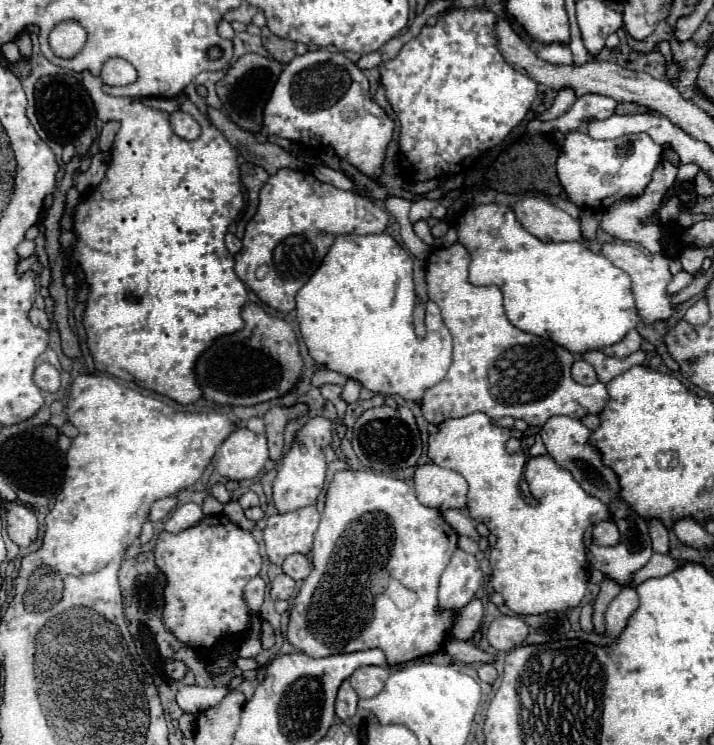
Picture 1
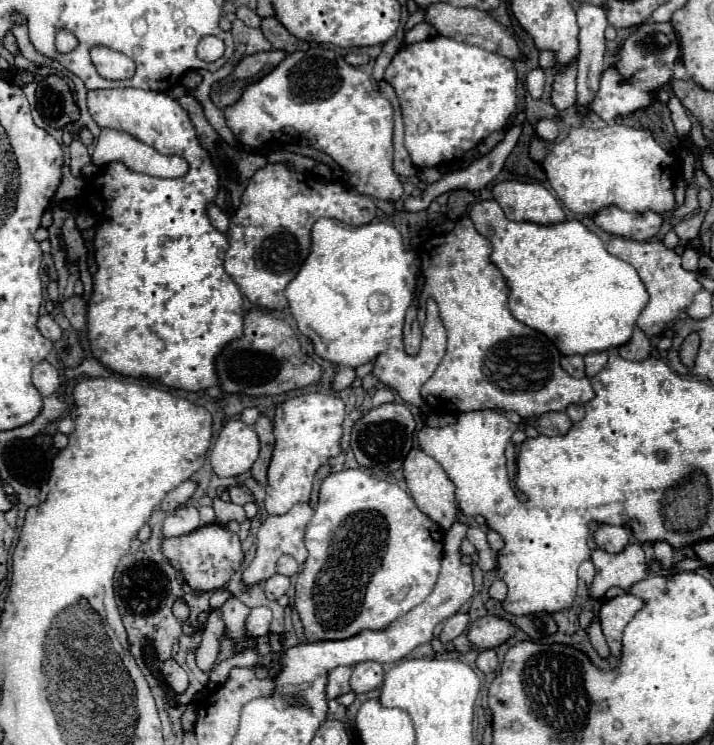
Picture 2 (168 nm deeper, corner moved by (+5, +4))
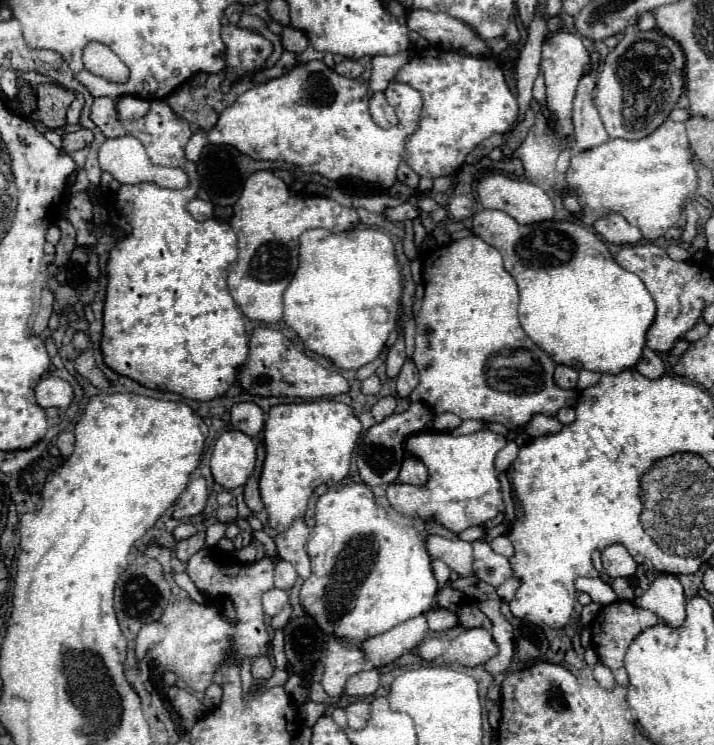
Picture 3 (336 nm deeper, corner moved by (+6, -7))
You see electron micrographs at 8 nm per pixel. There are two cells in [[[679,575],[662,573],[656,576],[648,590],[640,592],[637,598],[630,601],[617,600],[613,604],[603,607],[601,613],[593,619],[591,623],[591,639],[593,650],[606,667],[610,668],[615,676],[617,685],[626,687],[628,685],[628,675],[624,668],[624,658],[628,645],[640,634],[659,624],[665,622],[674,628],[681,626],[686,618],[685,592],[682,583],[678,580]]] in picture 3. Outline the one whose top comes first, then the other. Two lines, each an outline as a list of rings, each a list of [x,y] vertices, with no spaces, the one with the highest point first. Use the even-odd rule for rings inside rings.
[[[662,573],[656,576],[648,590],[640,592],[633,603],[654,612],[659,621],[674,628],[681,626],[686,618],[685,592],[679,575]]]
[[[617,600],[613,604],[603,607],[601,613],[593,619],[590,626],[593,650],[596,651],[599,661],[610,668],[617,685],[623,687],[628,685],[629,679],[623,661],[628,645],[640,632],[656,624],[659,624],[659,619],[654,615],[654,612],[637,607],[633,602],[623,600]]]

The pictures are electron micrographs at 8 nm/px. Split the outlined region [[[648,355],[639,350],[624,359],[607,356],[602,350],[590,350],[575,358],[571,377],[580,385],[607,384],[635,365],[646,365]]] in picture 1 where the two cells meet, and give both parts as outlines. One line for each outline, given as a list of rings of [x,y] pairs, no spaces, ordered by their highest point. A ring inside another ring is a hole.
[[[590,350],[580,355],[579,358],[594,367],[599,383],[607,384],[635,365],[646,365],[648,355],[639,350],[624,359],[617,359],[617,357],[605,355],[602,350]]]
[[[576,357],[574,364],[572,364],[571,377],[576,383],[585,386],[592,386],[599,382],[594,367],[579,357]]]

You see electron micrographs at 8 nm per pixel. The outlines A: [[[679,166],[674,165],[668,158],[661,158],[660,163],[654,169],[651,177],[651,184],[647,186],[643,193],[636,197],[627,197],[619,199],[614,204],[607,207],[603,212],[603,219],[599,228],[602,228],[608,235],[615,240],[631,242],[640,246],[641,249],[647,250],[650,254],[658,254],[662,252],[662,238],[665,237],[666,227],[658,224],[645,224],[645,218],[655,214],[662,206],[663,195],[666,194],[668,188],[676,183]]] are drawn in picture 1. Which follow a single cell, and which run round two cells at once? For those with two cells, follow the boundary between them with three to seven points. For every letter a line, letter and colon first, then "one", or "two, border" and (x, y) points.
A: one

